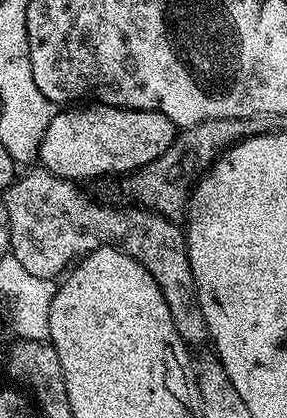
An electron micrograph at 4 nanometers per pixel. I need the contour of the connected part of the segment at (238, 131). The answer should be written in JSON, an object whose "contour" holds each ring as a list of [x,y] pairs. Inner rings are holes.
{"contour":[[[222,118],[221,120],[205,120],[196,126],[180,129],[175,135],[173,144],[157,160],[145,164],[140,170],[124,177],[123,190],[131,194],[130,201],[142,209],[151,210],[162,218],[179,220],[186,215],[191,201],[191,191],[195,183],[206,174],[215,159],[229,146],[251,138],[260,133],[260,119],[253,118]]]}

